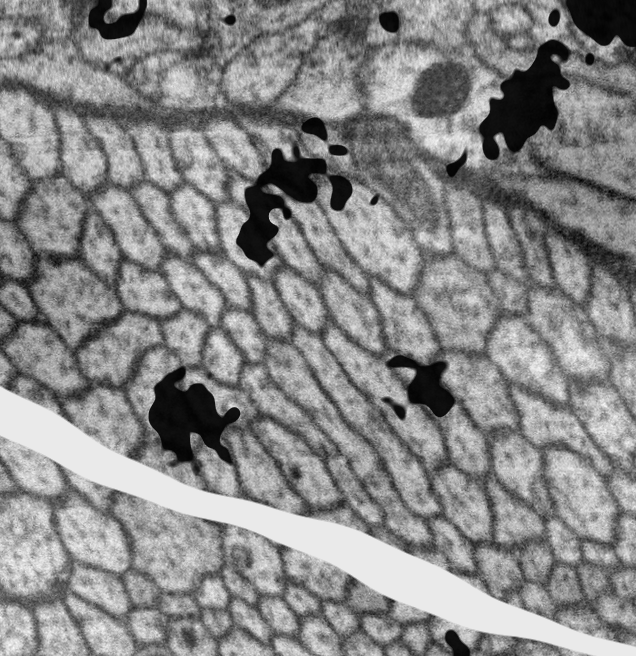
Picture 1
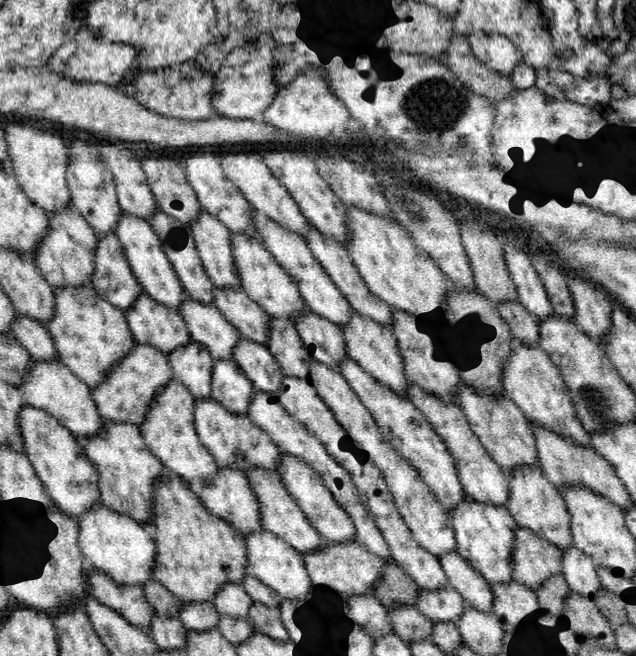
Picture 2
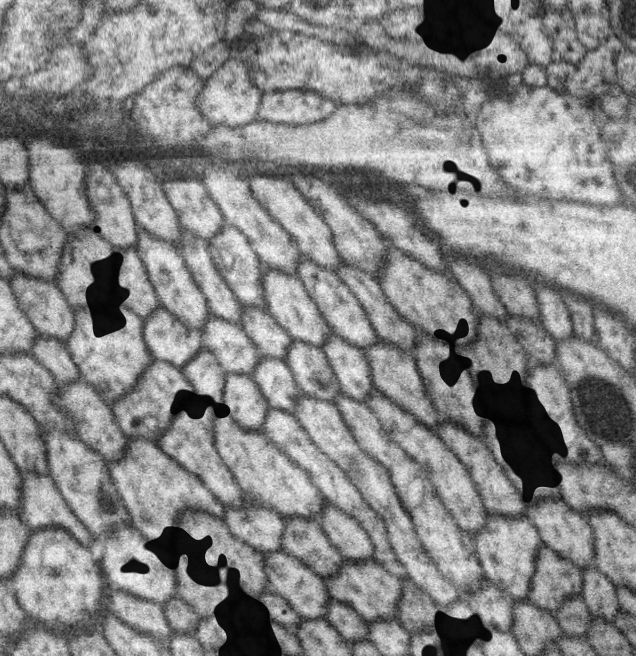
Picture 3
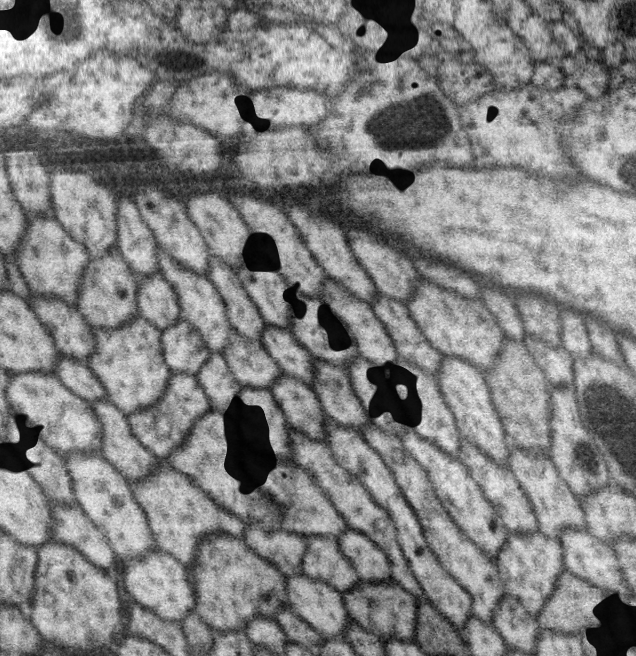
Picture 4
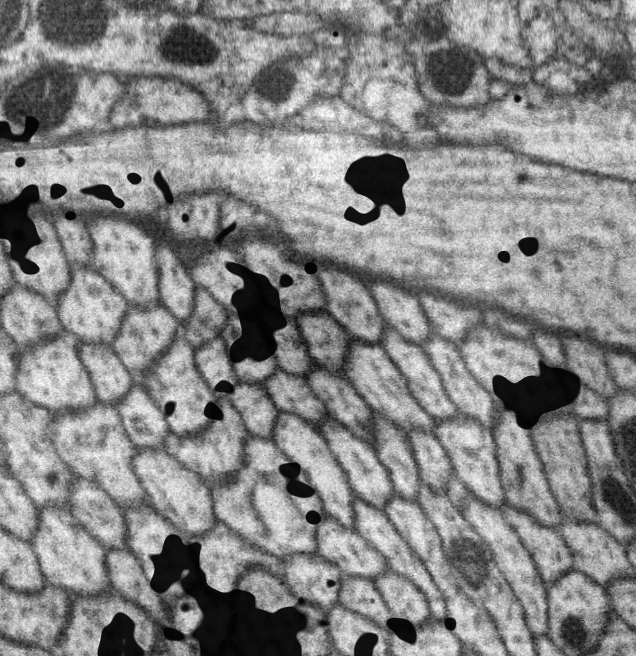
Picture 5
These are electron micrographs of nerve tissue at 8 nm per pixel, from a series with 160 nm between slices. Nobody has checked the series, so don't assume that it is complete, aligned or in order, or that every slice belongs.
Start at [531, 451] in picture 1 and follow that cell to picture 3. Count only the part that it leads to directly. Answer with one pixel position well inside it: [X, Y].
[563, 530]

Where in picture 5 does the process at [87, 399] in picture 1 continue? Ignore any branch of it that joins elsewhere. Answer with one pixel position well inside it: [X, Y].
[222, 555]

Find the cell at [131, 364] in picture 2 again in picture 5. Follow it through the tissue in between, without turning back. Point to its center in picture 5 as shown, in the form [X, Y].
[216, 453]

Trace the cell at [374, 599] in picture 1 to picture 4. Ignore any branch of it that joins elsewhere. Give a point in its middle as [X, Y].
[434, 633]

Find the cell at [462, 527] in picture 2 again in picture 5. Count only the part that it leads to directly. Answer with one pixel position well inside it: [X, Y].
[578, 609]

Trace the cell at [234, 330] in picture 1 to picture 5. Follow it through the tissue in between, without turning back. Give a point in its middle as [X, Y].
[370, 480]

